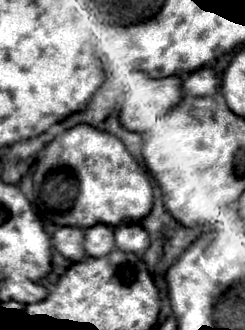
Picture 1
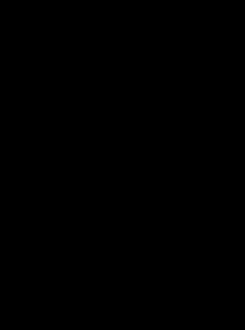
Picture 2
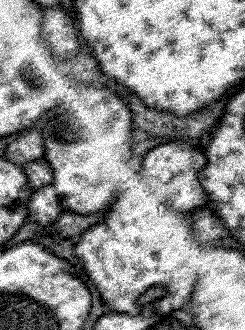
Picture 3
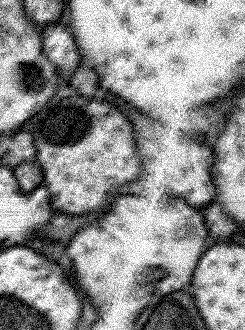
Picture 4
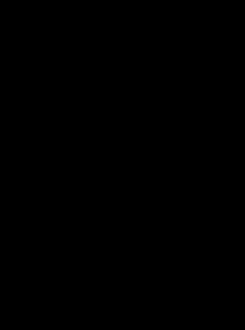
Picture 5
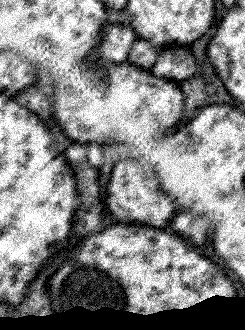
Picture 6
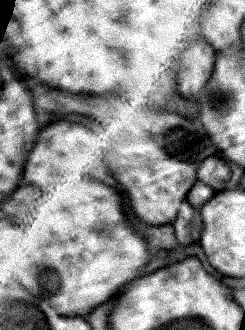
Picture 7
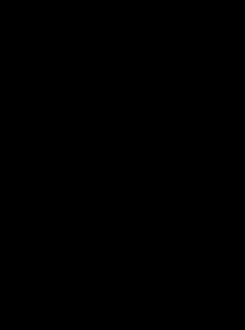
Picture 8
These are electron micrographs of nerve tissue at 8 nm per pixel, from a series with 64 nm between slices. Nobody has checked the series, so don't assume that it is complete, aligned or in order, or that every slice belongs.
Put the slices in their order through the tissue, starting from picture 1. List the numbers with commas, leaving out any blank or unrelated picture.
1, 3, 4, 6, 7

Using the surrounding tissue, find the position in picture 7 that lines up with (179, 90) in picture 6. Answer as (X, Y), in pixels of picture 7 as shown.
(166, 222)

